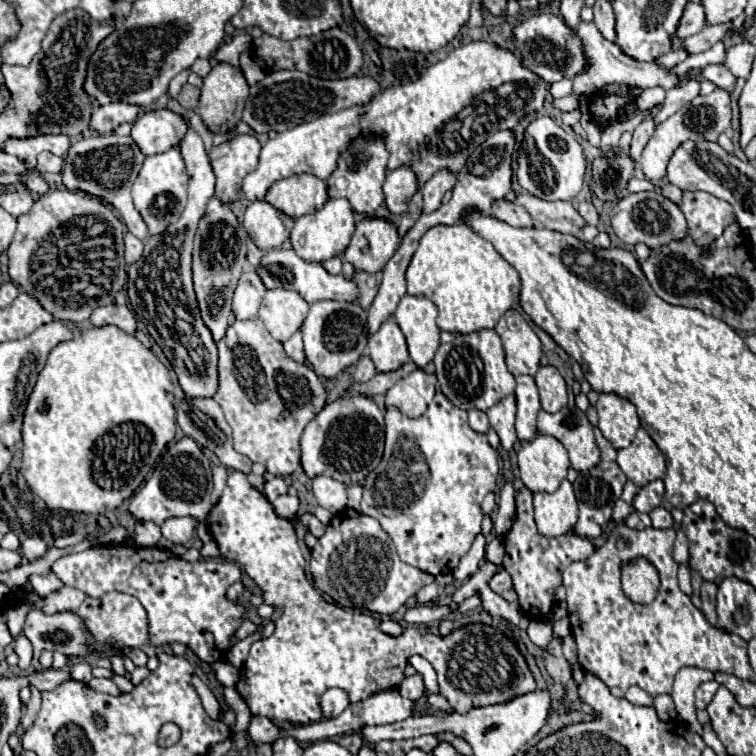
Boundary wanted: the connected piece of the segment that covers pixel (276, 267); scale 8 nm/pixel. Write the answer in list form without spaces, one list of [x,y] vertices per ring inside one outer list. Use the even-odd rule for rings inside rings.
[[[274,248],[264,254],[260,266],[256,268],[260,274],[262,282],[266,288],[286,288],[286,290],[296,290],[308,304],[316,300],[346,300],[354,302],[358,300],[358,286],[352,278],[344,278],[344,274],[330,274],[326,268],[318,262],[306,262],[302,260],[292,248]]]

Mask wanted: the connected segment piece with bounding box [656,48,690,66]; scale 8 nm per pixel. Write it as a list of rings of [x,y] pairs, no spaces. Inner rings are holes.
[[[676,48],[672,52],[668,52],[668,56],[662,56],[660,60],[656,60],[656,64],[664,64],[664,66],[676,66],[680,62],[684,62],[690,54],[684,48]]]

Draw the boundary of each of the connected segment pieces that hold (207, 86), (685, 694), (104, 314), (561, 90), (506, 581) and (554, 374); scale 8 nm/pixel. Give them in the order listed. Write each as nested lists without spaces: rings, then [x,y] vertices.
[[[218,62],[204,78],[198,112],[214,134],[230,130],[244,110],[248,98],[248,82],[240,68]]]
[[[682,668],[674,678],[674,690],[672,698],[678,710],[678,720],[682,720],[688,728],[702,734],[702,726],[696,720],[696,708],[694,708],[694,690],[698,684],[714,680],[714,674],[710,670],[702,668]]]
[[[116,302],[94,308],[92,314],[90,314],[90,322],[92,322],[94,326],[116,324],[118,328],[122,328],[122,330],[128,332],[128,334],[134,334],[134,332],[136,332],[134,314],[130,312],[128,306],[120,306],[120,304],[116,304]]]
[[[562,78],[558,82],[552,82],[550,84],[550,94],[552,94],[552,98],[570,96],[572,94],[572,80],[570,78]]]
[[[500,572],[500,574],[494,574],[492,576],[492,580],[490,580],[490,588],[496,592],[496,594],[500,594],[504,600],[508,600],[508,602],[514,602],[516,600],[516,592],[514,592],[514,588],[512,588],[512,578],[508,576],[508,572]]]
[[[540,366],[534,380],[540,390],[542,410],[558,412],[562,406],[566,406],[566,400],[568,400],[566,382],[554,366]]]

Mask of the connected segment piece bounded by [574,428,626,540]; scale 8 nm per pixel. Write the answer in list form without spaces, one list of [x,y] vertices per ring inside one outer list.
[[[594,428],[594,434],[596,434],[596,442],[602,450],[602,462],[594,470],[580,472],[576,482],[574,482],[574,492],[576,492],[576,498],[578,498],[578,506],[580,506],[580,518],[574,526],[574,532],[578,536],[590,538],[590,540],[600,538],[606,532],[606,528],[610,524],[610,518],[612,518],[612,508],[614,508],[616,500],[620,498],[624,482],[626,482],[624,472],[620,472],[620,468],[616,464],[616,448],[610,444],[610,440],[604,438],[600,428]]]

